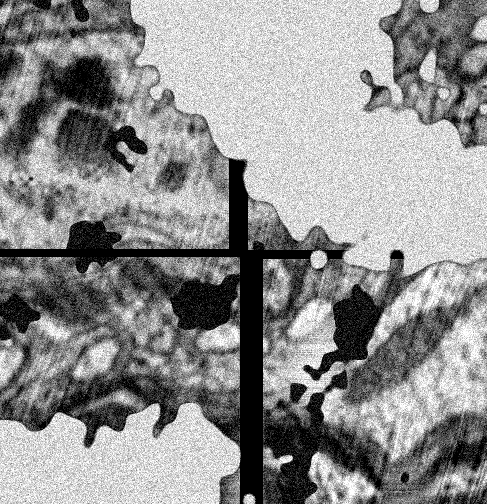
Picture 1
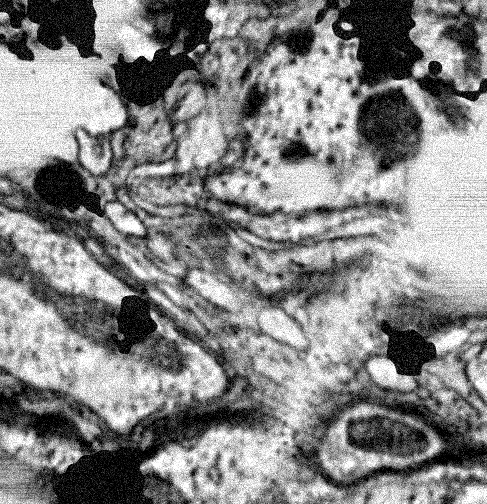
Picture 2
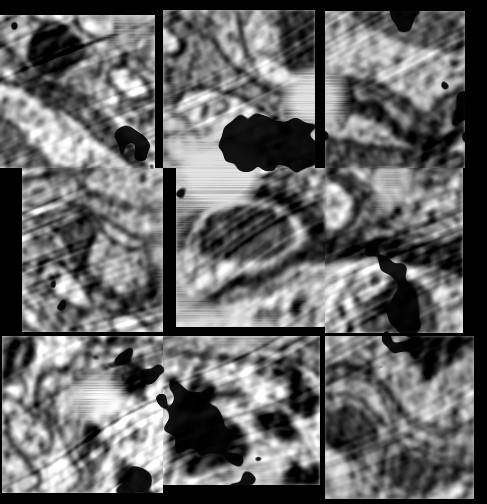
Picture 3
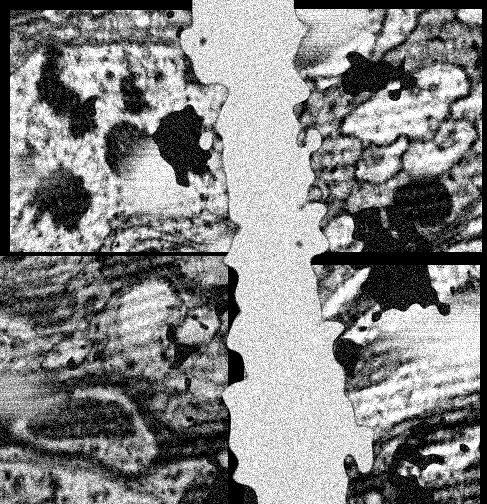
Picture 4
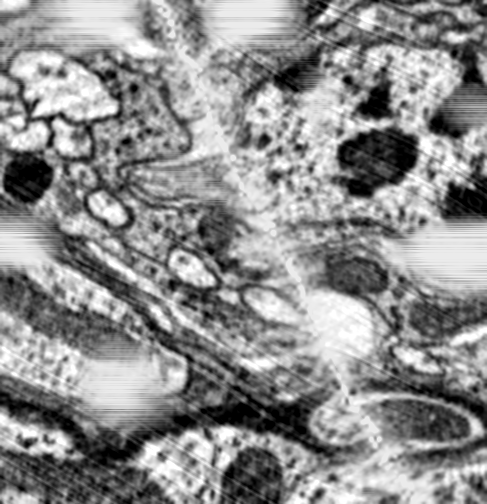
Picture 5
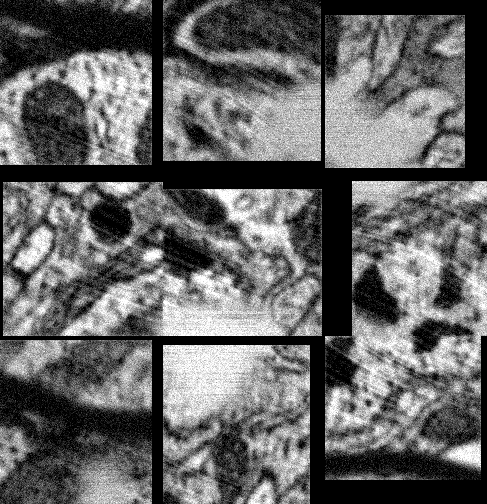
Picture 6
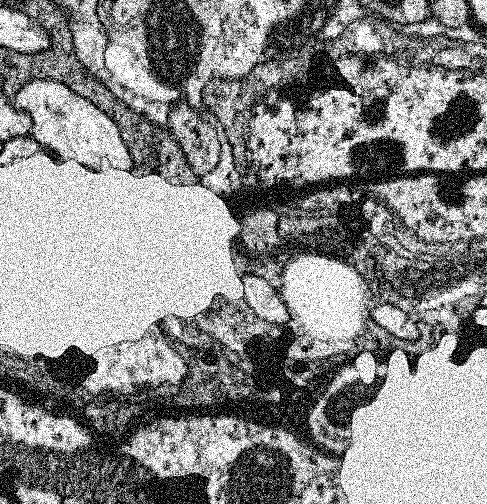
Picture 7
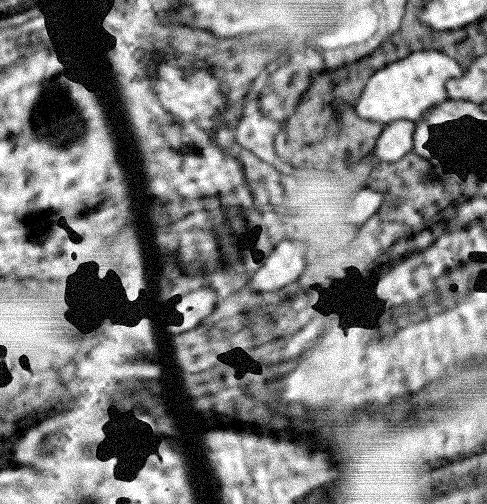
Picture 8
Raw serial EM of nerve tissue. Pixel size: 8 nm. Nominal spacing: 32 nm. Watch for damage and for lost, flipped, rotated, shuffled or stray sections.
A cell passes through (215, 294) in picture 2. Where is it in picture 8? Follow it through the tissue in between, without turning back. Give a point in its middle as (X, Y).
(285, 264)

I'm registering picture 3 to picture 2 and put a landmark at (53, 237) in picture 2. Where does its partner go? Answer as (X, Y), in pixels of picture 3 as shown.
(46, 110)

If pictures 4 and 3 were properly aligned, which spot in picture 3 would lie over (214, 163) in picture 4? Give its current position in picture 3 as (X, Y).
(109, 473)

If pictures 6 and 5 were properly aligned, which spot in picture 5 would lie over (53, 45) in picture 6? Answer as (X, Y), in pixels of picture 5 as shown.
(252, 413)

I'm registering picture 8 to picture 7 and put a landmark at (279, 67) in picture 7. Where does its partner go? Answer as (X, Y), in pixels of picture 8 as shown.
(173, 34)

